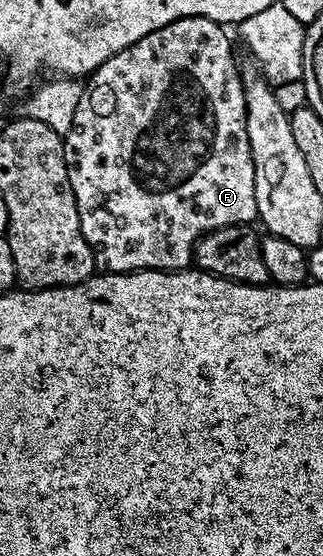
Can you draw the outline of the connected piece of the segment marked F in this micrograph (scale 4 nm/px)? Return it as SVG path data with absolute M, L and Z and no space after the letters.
M181 17L144 35L144 39L132 43L124 51L106 58L106 62L89 74L85 82L82 98L74 112L72 127L64 134L62 146L68 179L76 195L82 234L94 253L95 266L103 273L138 273L141 269L189 269L194 260L194 246L201 237L229 225L251 224L258 216L254 156L246 130L246 100L240 64L234 58L229 35L222 29L225 28L219 22L207 17Z

